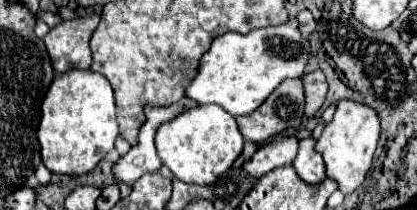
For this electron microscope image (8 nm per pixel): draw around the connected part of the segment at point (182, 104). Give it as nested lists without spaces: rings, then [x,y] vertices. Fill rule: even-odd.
[[[186,97],[170,107],[150,107],[150,105],[144,107],[146,121],[140,127],[138,145],[130,147],[130,151],[112,165],[112,175],[114,175],[116,183],[126,183],[132,187],[142,175],[154,173],[162,167],[162,161],[160,161],[160,157],[156,153],[156,145],[154,145],[154,133],[158,131],[158,127],[162,123],[174,119],[186,107],[194,107],[194,103],[190,103],[190,99],[186,99]]]

